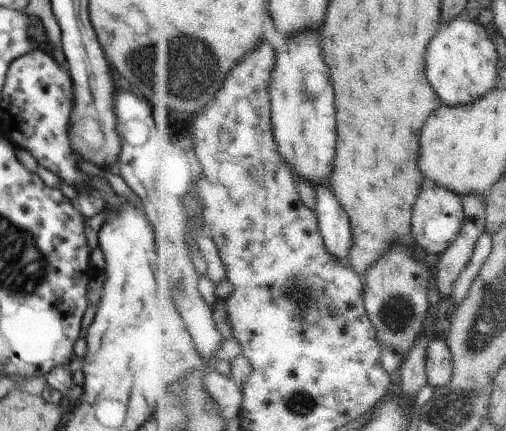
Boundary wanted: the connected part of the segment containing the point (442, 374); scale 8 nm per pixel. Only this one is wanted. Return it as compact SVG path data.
M437 336L432 342L428 350L428 372L429 383L435 389L446 386L454 380L455 356L448 339L444 340Z

